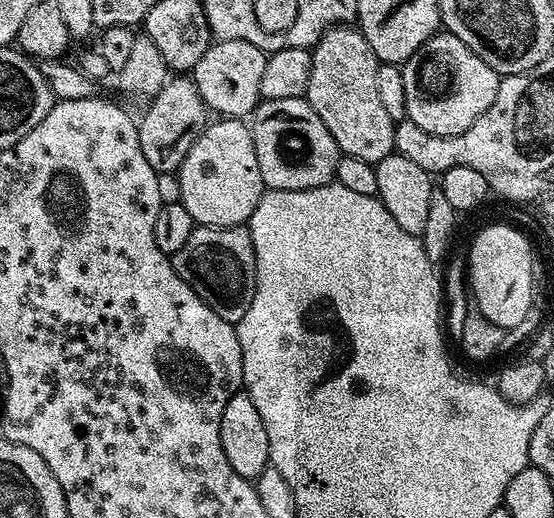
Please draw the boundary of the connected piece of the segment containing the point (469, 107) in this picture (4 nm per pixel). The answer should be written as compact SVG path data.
M446 30L429 37L409 59L403 61L401 67L405 82L406 119L417 122L421 130L434 136L456 136L469 130L469 126L473 126L473 122L477 122L477 118L481 118L481 114L493 106L493 98L497 98L501 79L499 73L481 62L481 58L477 58L477 54L473 54L473 50L469 50L461 38Z

